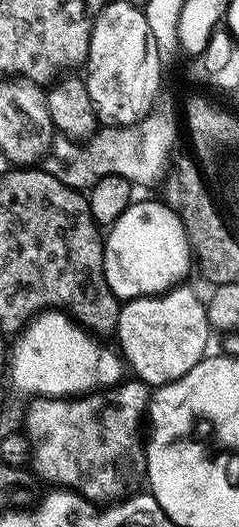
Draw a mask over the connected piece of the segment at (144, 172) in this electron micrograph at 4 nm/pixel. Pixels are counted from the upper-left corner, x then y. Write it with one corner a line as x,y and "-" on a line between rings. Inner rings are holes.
156,105
138,122
125,127
102,126
86,141
54,138
45,157
46,162
51,163
45,163
43,169
61,180
67,187
78,191
86,190
97,178
111,175
121,176
137,187
139,185
149,187
155,184
158,186
167,174
173,155
171,147
176,139
177,125
174,115
162,105
-
62,151
67,154
67,163
75,170
75,175
67,171
65,164
55,163

